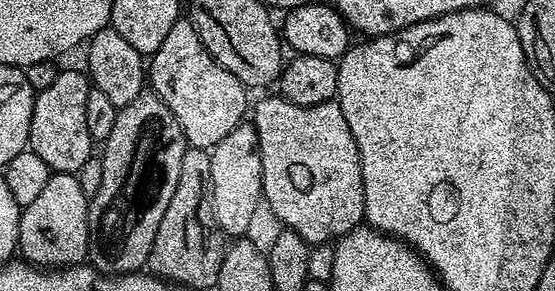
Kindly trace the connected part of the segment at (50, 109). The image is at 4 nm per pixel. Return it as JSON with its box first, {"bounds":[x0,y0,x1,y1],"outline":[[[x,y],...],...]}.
{"bounds":[27,69,94,175],"outline":[[[61,69],[50,88],[39,91],[30,116],[27,149],[46,160],[49,171],[57,174],[79,175],[82,164],[94,156],[90,128],[86,128],[86,92],[90,88],[87,73]]]}

